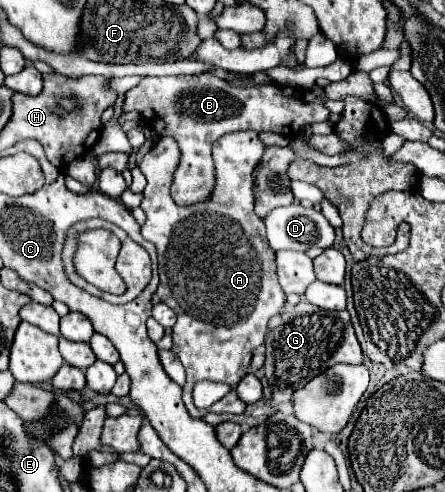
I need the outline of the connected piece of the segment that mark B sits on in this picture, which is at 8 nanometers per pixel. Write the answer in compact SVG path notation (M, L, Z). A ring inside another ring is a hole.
M213 73L203 75L177 75L177 77L143 77L141 83L125 93L123 111L139 111L145 125L149 125L159 137L173 137L181 149L179 165L173 173L171 197L177 205L191 205L207 199L213 185L213 159L211 145L221 135L241 129L273 131L287 137L299 135L305 123L327 121L329 111L321 101L305 101L293 97L293 89L265 83L237 87Z

